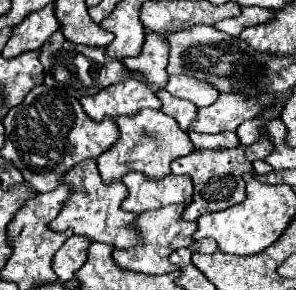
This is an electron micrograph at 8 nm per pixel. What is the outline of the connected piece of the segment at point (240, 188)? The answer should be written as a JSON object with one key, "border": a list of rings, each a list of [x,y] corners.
{"border":[[[260,139],[252,147],[238,145],[234,149],[196,149],[188,157],[180,157],[172,163],[174,175],[188,175],[194,183],[194,201],[184,209],[186,221],[198,221],[204,213],[214,213],[238,205],[246,197],[246,181],[244,175],[252,173],[252,161],[264,159],[272,151],[272,143],[268,139]]]}

